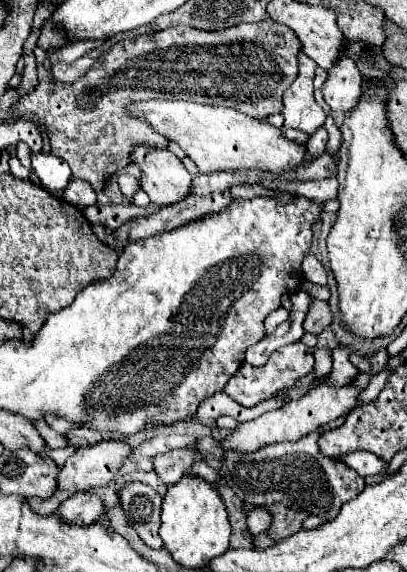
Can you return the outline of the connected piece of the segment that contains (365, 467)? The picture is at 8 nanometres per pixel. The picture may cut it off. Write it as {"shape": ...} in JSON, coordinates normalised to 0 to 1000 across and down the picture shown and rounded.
{"shape":[[[870,788],[860,795],[835,799],[835,806],[855,809],[885,834],[919,834],[919,830],[958,830],[948,823],[953,809],[943,809],[929,795],[904,792],[904,788]]]}

